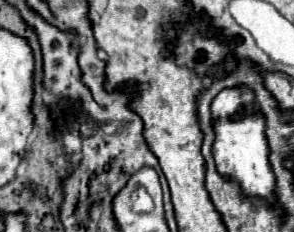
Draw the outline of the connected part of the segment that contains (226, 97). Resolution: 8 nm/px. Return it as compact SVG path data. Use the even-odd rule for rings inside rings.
M245 87L225 89L215 97L211 111L215 117L215 133L217 133L217 139L213 145L213 155L217 161L219 173L237 181L245 195L259 195L273 203L275 201L275 195L273 195L275 175L269 167L269 159L267 159L269 149L267 149L267 139L265 139L265 121L263 121L261 113L255 111L255 107L253 107L253 93ZM241 105L249 111L249 115L241 121L233 121L233 115L237 113L237 109Z

